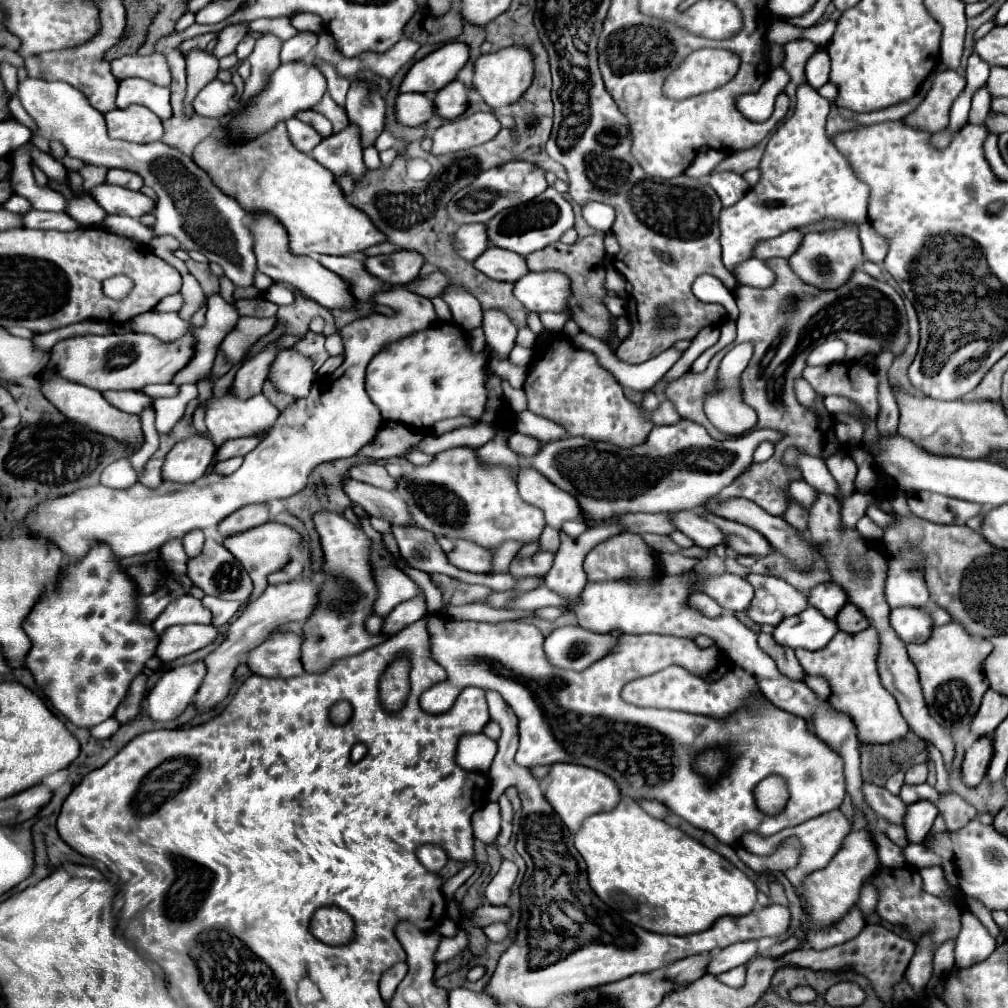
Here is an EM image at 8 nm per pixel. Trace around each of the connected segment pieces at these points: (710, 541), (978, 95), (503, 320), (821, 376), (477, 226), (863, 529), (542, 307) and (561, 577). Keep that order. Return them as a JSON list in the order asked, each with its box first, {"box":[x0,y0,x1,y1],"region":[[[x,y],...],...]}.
[{"box":[674,511,726,547],"region":[[[680,511],[674,515],[674,523],[678,531],[688,535],[696,545],[700,547],[716,547],[716,545],[726,545],[726,535],[716,527],[712,521],[706,521],[694,511]]]},{"box":[970,85,992,123],"region":[[[982,85],[974,95],[972,95],[972,109],[970,109],[970,123],[984,123],[988,113],[990,113],[990,101],[992,95],[988,91],[988,85]]]},{"box":[482,309,518,357],"region":[[[488,309],[484,311],[482,327],[488,345],[492,345],[500,357],[508,357],[518,333],[518,327],[512,323],[512,319],[500,309]]]},{"box":[804,363,878,419],"region":[[[832,363],[820,367],[806,367],[804,379],[812,385],[812,389],[826,395],[840,395],[856,403],[864,417],[876,419],[878,405],[878,377],[876,373],[862,363]]]},{"box":[456,223,488,261],"region":[[[470,223],[458,229],[456,233],[456,251],[464,257],[474,261],[478,255],[482,255],[484,249],[488,249],[488,233],[484,223]]]},{"box":[856,517,882,541],"region":[[[862,517],[856,523],[856,529],[864,535],[864,539],[868,541],[880,541],[882,539],[882,527],[878,527],[870,517]]]},{"box":[514,271,568,313],"region":[[[558,271],[528,273],[514,283],[516,299],[532,313],[568,309],[568,277]]]},{"box":[544,523,624,599],"region":[[[610,523],[610,525],[600,525],[600,527],[592,527],[586,529],[580,537],[572,539],[568,537],[564,531],[560,531],[560,549],[556,553],[554,565],[548,571],[548,575],[544,577],[544,585],[562,595],[564,599],[578,599],[578,595],[582,593],[586,581],[582,563],[584,563],[584,555],[596,547],[596,543],[610,539],[612,535],[624,533],[624,527],[620,527],[618,523]]]}]

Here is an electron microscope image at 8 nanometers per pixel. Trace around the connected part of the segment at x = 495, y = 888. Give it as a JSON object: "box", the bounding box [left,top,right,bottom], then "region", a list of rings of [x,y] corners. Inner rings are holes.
{"box":[486,859,518,905],"region":[[[504,859],[496,877],[486,887],[486,901],[490,905],[504,905],[510,899],[516,875],[518,875],[518,867],[512,861]]]}

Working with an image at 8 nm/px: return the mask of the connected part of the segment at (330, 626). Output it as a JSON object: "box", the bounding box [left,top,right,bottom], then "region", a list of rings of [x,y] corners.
{"box":[302,509,388,673],"region":[[[324,509],[314,513],[314,527],[320,535],[320,547],[324,555],[322,573],[326,573],[326,579],[320,583],[314,611],[302,625],[306,635],[302,641],[302,665],[306,673],[324,671],[332,661],[362,653],[388,639],[386,633],[372,635],[366,631],[366,619],[372,615],[372,607],[378,595],[370,563],[372,541],[358,523],[350,523],[336,511]]]}

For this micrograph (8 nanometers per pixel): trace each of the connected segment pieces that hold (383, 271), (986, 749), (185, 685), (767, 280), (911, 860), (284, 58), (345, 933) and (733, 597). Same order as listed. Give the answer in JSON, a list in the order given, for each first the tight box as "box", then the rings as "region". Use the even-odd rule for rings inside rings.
[{"box":[366,249,424,285],"region":[[[410,249],[366,259],[366,269],[384,283],[392,283],[392,285],[410,283],[420,275],[422,265],[424,265],[424,257],[420,257],[418,251],[410,251]]]},{"box":[962,737,992,787],"region":[[[986,737],[986,739],[976,739],[972,743],[972,747],[966,751],[966,757],[964,757],[964,763],[962,763],[962,779],[968,787],[976,787],[986,771],[988,771],[988,765],[992,761],[992,739]]]},{"box":[148,661,206,721],"region":[[[204,661],[176,667],[164,673],[148,695],[148,715],[152,721],[172,721],[194,701],[206,675]]]},{"box":[736,259,776,287],"region":[[[748,259],[748,263],[740,263],[736,269],[738,285],[750,287],[770,287],[776,281],[774,271],[760,259]]]},{"box":[904,845,934,869],"region":[[[910,845],[904,849],[906,853],[906,861],[908,865],[920,869],[920,867],[930,867],[934,857],[932,857],[932,851],[926,847],[926,845]]]},{"box":[280,33,318,63],"region":[[[298,33],[296,37],[288,39],[282,43],[282,53],[280,53],[280,61],[282,63],[290,63],[290,61],[304,61],[310,57],[312,49],[318,43],[318,35],[316,33]]]},{"box":[312,907,354,945],"region":[[[322,907],[312,919],[312,935],[328,945],[344,945],[354,935],[352,917],[336,907]]]},{"box":[696,573,754,613],"region":[[[724,573],[720,577],[708,577],[708,579],[698,577],[696,591],[704,591],[712,599],[716,599],[720,607],[732,613],[748,611],[754,599],[754,587],[744,577],[732,573]]]}]

